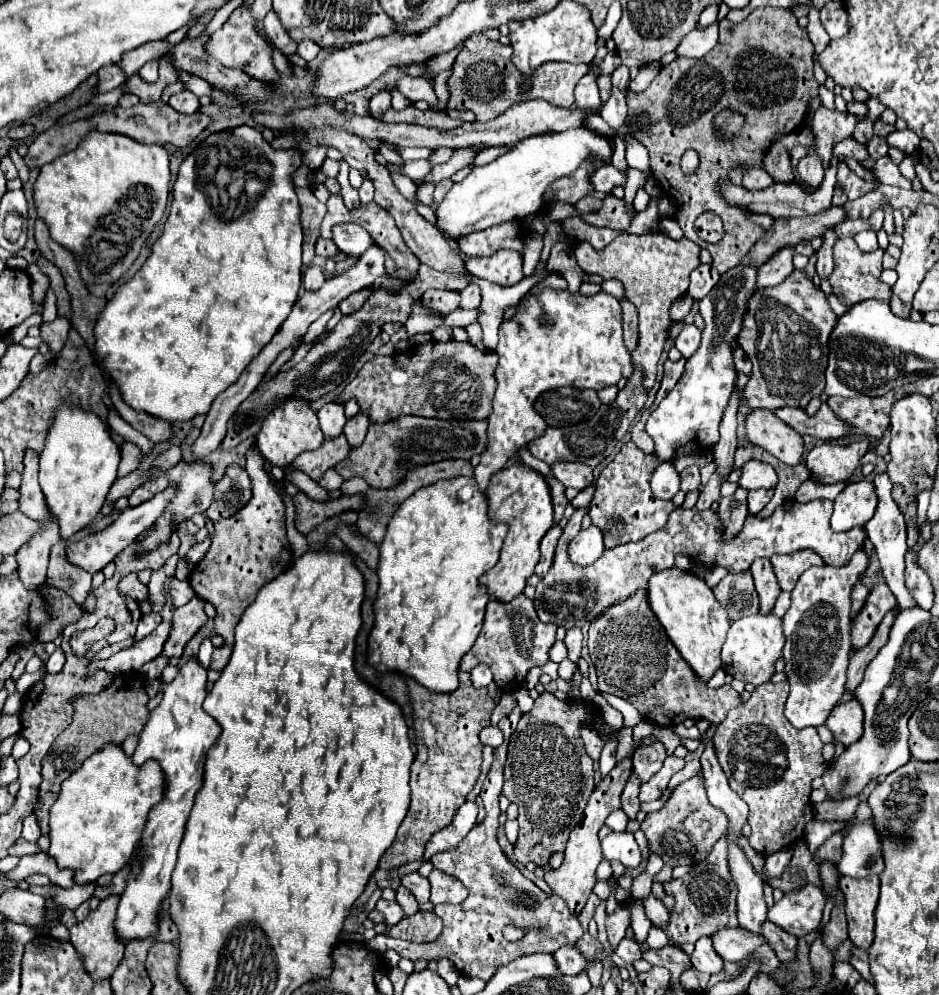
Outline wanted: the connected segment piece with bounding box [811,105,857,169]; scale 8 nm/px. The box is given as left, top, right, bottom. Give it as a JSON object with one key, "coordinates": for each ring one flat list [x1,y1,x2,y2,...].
{"coordinates":[[823,105,815,111,811,131,815,135,815,147,823,159,825,169,829,169,829,161,833,157,833,147,839,141,851,137,855,125,857,125,857,119,851,119,847,113,829,111]]}

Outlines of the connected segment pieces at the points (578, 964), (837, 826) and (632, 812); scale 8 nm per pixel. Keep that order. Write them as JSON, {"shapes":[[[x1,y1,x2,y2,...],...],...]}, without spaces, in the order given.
{"shapes":[[[565,945,559,951,555,951,555,961,559,971,563,971,563,975,575,975,581,973,587,967,587,957,575,947,575,945]],[[850,818,845,821,821,821,812,819,805,825,804,836,808,843,808,849,811,849,811,853,815,853,815,847,819,847,829,835,837,833,847,827,847,824,853,820]],[[631,773,631,777,627,779,627,783,625,783,625,787,623,787,623,793,621,793,621,809,625,811,625,815,627,815,629,819,635,819,635,815,637,815,639,809,641,809,641,803,639,803,639,799,637,799,637,795,639,795,639,785,641,785,639,777,637,777,635,773]]]}

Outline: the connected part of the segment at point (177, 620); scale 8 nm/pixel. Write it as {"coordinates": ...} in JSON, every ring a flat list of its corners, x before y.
{"coordinates":[[193,597,187,605,177,607,173,613,173,629,165,643,163,657,181,657,189,639,207,623,207,615,203,613,203,601]]}

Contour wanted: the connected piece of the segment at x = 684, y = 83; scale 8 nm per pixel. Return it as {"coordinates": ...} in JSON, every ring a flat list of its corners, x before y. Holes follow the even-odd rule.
{"coordinates":[[759,7,737,25,723,19,719,25,719,43,705,57,677,57,659,71,645,91,633,93,627,89,629,133,639,137,647,147,651,173,665,195,675,201,675,221,685,237,713,255,713,267,721,275,739,265,739,259,747,255,765,229,747,219,749,211,723,203,717,183,725,179,727,171,737,163,745,163,745,169,761,167,763,151,771,145,771,137,791,133,803,123,805,105,817,95,811,57,813,43,809,41,807,31,797,25,791,9],[725,109,745,117,745,125,735,139,719,139,719,133,715,131,713,119],[641,113,647,113,651,121,649,129,637,125],[687,149,699,153,699,169,691,175,681,171,681,157],[705,211,717,213,725,227,723,239,715,245,699,239,693,229,693,221]]}

